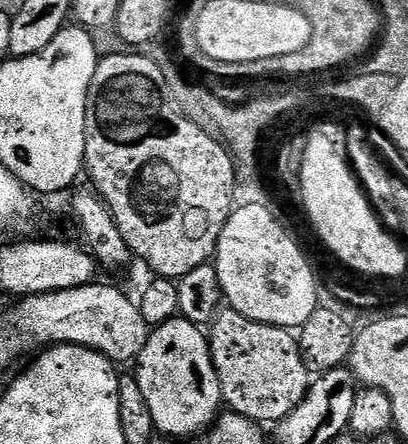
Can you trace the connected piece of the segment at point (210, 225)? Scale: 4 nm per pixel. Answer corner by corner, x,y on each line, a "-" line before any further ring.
108,55
99,57
96,76
92,76
92,84
88,88
86,101
86,160
85,173
90,173
89,185
93,187
99,198
106,203
112,212
116,224
120,228
120,236
124,236
124,244
128,244
131,255
138,258
159,278
171,280
182,279
186,273
209,263
214,257
214,247
218,245
218,237
228,220
234,198
234,182
236,171
234,161
230,159
226,147
208,131
201,131
193,121
179,111
170,100
164,89
164,77
160,68
144,55

